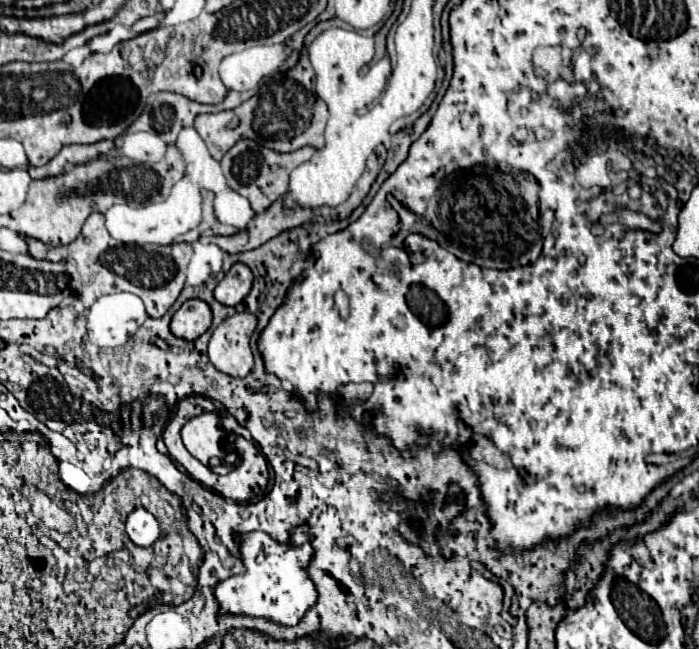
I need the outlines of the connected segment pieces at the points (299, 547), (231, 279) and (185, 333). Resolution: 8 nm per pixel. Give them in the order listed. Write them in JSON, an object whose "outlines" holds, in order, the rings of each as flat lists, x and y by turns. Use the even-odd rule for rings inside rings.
{"outlines":[[[298,528,292,534,290,544,296,544,296,548,278,544,268,534,262,532,240,534,238,542,242,544,240,550,244,560,244,574,242,578,228,578,226,582,220,582,216,586,216,598,222,606,222,612,264,616,286,626,298,624,298,620,316,602,318,596,306,574,310,556,304,556,304,550,310,550,310,542,304,534,304,528],[260,554,264,556,264,560,258,560]],[[236,262,220,280,220,284,214,288,214,296,218,302,226,306,236,306,250,292,252,280,254,278,252,278,250,268,242,262]],[[186,300,172,316,170,330,182,340,196,340,212,324,212,310,204,300]]]}

